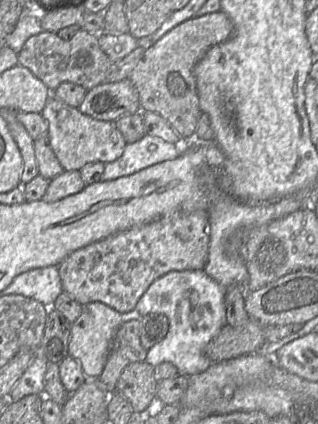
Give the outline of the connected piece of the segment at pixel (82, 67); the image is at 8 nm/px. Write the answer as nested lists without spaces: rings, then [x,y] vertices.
[[[82,28],[70,40],[63,40],[54,32],[42,31],[28,38],[18,53],[18,64],[28,68],[51,92],[64,82],[78,84],[90,90],[105,82],[112,63],[100,47],[98,34]]]

